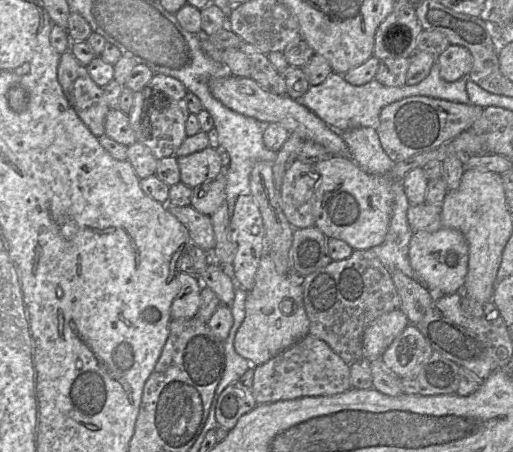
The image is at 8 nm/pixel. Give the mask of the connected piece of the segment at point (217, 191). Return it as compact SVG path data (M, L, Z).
M224 174L192 188L190 205L198 212L211 216L226 202L226 179Z

